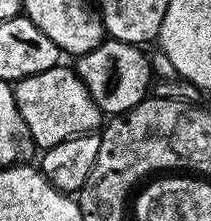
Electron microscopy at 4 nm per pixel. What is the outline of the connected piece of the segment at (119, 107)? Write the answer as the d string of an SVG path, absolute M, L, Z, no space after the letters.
M107 37L96 48L92 48L92 52L77 55L76 69L80 80L103 115L123 114L148 97L152 86L151 59L144 51L142 46Z

